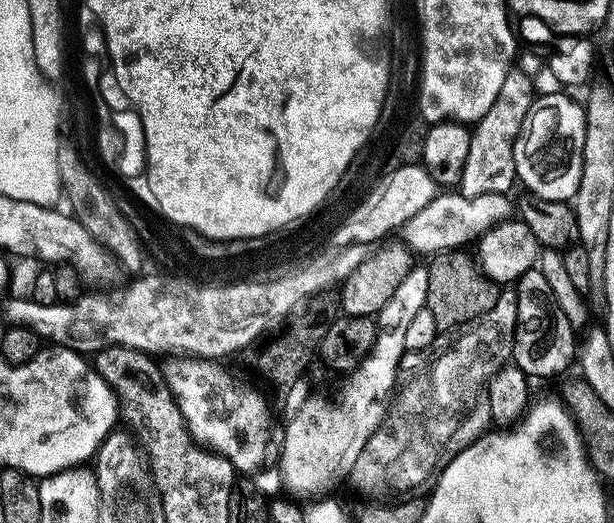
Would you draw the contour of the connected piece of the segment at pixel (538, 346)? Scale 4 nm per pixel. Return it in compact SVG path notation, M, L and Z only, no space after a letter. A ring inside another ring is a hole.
M531 269L518 278L515 283L517 292L517 331L513 337L512 361L530 379L549 378L552 374L561 374L574 361L579 349L579 338L573 329L574 323L563 316L563 308L559 308L559 300L555 300L555 292L551 292L551 284L539 269Z

